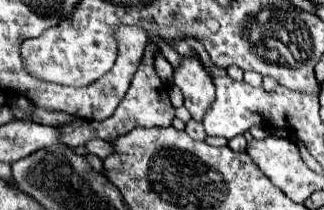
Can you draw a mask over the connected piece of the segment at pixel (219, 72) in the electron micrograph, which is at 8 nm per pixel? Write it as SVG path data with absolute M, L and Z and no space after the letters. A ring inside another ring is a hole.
M186 38L186 42L192 48L194 48L194 50L196 49L196 52L199 54L204 67L206 68L207 71L210 72L211 76L212 77L221 77L221 76L227 75L226 69L217 68L217 66L215 66L211 62L209 55L207 54L206 50L204 49L204 46L201 43L199 43L198 41L193 41L193 40L195 40L195 39Z

